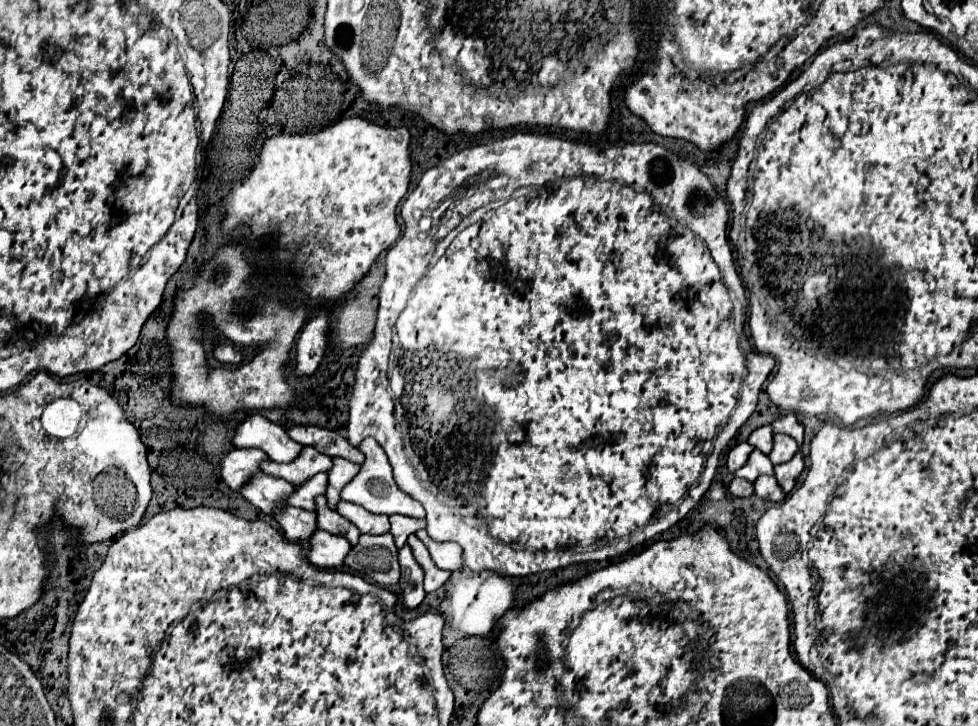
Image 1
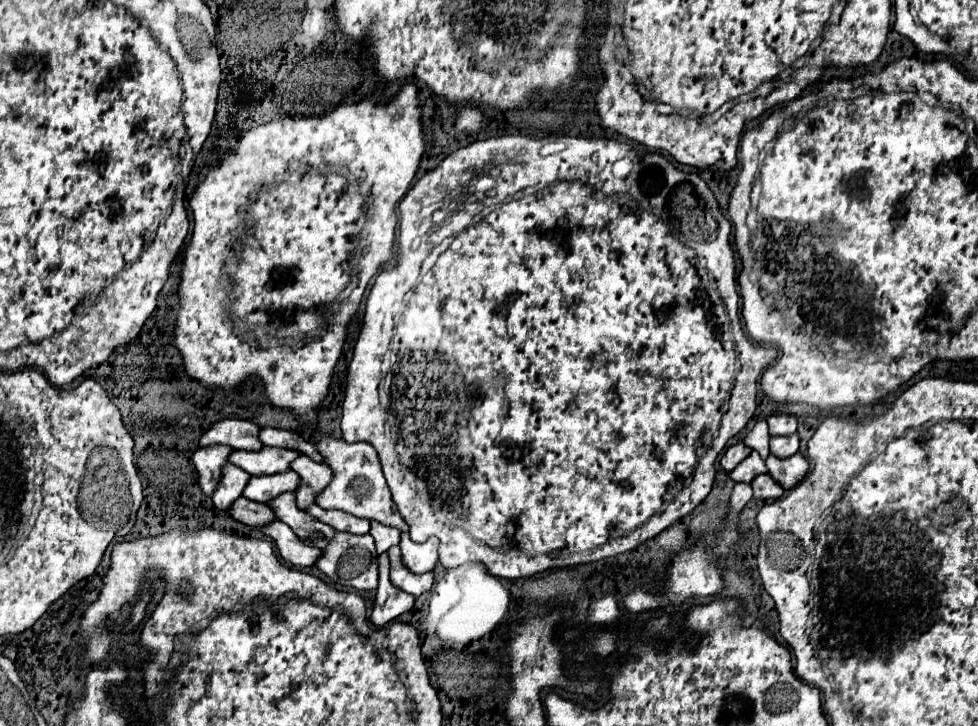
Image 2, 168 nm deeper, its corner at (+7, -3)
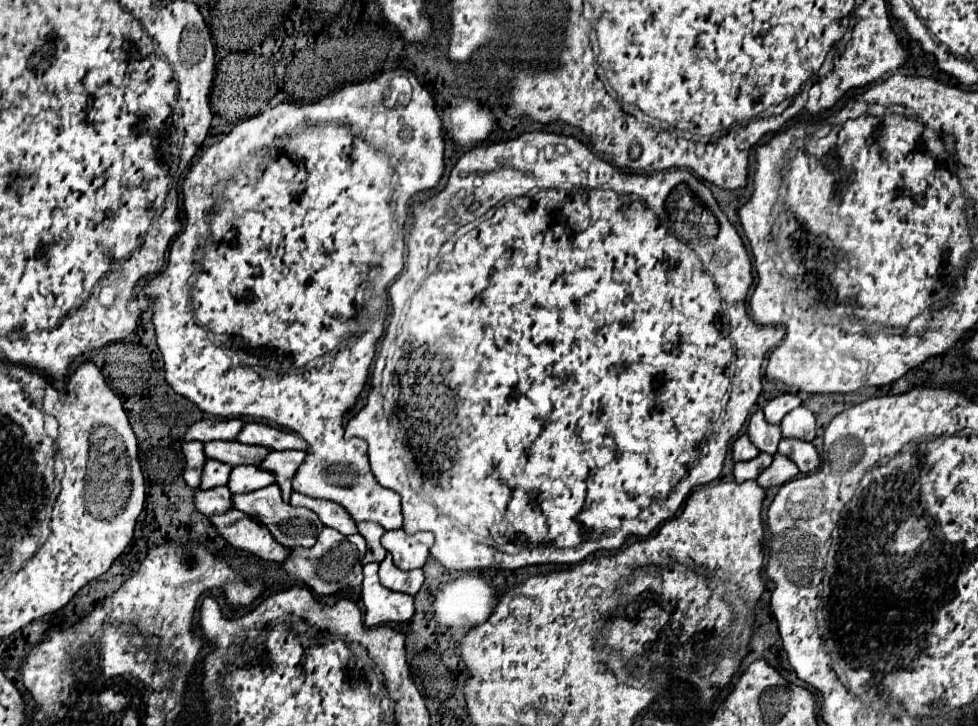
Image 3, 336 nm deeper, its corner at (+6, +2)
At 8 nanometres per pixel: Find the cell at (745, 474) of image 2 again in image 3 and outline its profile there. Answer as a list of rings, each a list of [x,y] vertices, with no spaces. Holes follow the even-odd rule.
[[[760,453],[758,457],[750,459],[750,461],[740,461],[734,465],[734,477],[736,483],[748,481],[748,479],[756,479],[760,475],[760,471],[764,471],[768,465],[772,463],[772,455],[770,453]]]

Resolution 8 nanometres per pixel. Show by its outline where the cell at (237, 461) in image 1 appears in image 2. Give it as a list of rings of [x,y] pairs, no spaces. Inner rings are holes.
[[[207,446],[207,448],[197,448],[193,454],[193,464],[197,470],[197,482],[203,490],[203,494],[211,496],[213,490],[217,488],[217,482],[221,478],[221,466],[227,464],[227,456],[231,454],[233,448],[227,446]]]

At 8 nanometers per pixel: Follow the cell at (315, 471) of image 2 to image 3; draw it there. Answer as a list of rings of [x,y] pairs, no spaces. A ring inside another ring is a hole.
[[[272,451],[260,467],[268,467],[268,471],[274,471],[276,483],[282,487],[282,499],[290,503],[292,495],[292,479],[306,459],[306,451]]]

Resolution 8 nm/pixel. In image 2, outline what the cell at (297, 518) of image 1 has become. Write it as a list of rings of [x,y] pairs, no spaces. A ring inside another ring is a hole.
[[[243,496],[233,502],[233,508],[229,508],[227,514],[229,514],[231,518],[235,518],[237,522],[243,522],[243,524],[247,524],[247,526],[251,526],[251,528],[253,528],[253,526],[263,526],[263,524],[275,520],[273,512],[271,512],[265,504],[245,500]]]

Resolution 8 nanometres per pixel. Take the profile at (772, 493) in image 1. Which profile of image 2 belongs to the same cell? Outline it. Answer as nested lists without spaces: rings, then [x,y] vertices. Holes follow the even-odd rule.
[[[769,474],[757,476],[757,478],[751,482],[751,486],[753,486],[755,498],[761,498],[761,500],[777,500],[777,498],[781,498],[783,492],[785,492]]]

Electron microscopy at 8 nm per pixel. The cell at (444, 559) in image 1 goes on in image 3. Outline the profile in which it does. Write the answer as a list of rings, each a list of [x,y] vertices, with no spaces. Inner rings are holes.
[[[394,529],[384,533],[382,545],[386,551],[392,553],[396,567],[410,571],[410,569],[422,567],[428,561],[430,549],[434,545],[434,535],[430,533],[408,535],[402,529]]]

